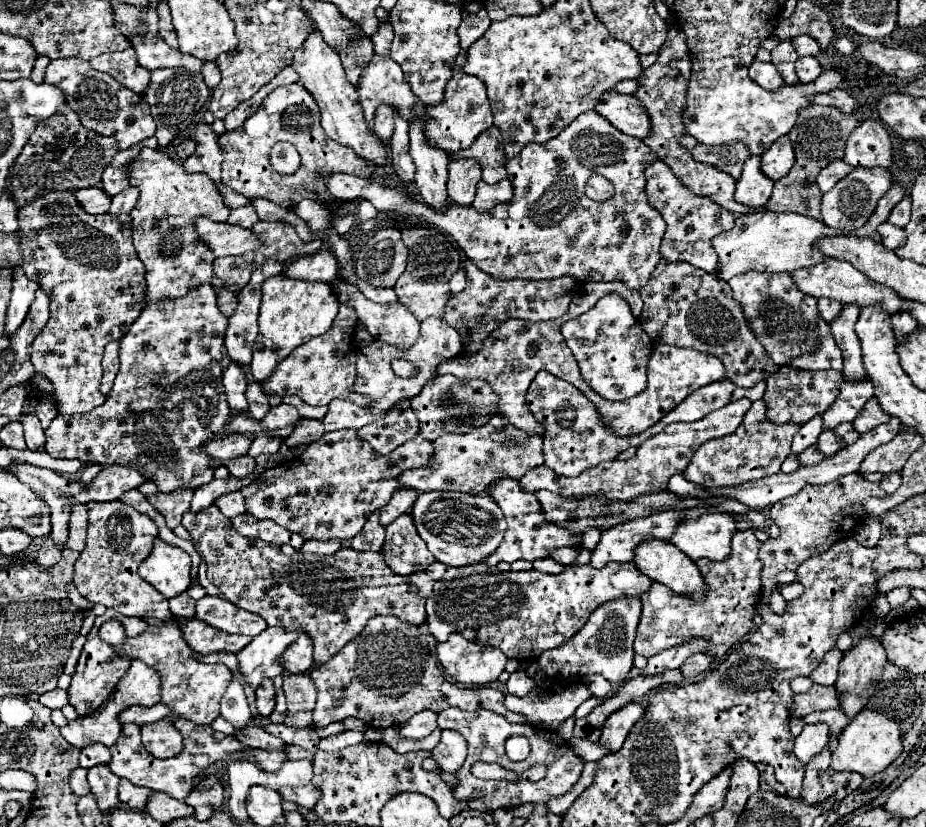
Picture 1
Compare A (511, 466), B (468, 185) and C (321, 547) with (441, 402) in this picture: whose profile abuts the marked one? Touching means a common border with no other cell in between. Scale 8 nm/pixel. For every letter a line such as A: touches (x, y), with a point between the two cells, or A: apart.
A: touches (465, 433)
B: apart
C: apart

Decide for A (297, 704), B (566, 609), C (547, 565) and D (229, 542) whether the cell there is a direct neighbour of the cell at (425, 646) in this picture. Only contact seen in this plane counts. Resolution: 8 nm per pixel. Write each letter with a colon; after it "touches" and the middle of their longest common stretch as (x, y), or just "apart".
A: touches (316, 698)
B: touches (430, 634)
C: apart
D: touches (364, 627)

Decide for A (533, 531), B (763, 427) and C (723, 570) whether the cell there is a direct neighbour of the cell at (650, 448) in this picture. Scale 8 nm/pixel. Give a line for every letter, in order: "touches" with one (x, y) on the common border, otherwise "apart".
A: touches (524, 491)
B: touches (716, 438)
C: apart

